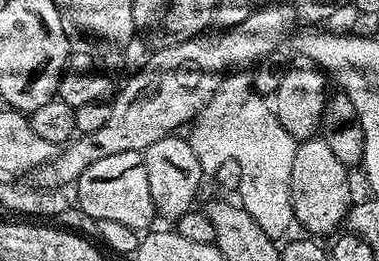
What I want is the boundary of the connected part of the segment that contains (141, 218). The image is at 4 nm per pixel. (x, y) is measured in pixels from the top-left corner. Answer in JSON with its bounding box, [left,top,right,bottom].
[73,152,157,230]

